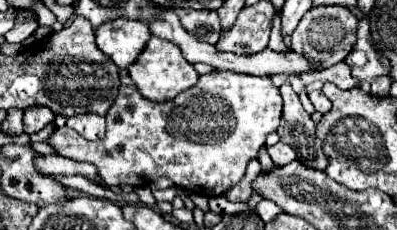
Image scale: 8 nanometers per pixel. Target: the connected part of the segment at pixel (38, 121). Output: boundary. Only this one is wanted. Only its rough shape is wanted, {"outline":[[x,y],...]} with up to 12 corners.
{"outline":[[49,107],[23,111],[25,133],[37,133],[53,121]]}

